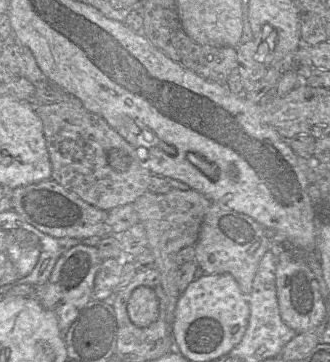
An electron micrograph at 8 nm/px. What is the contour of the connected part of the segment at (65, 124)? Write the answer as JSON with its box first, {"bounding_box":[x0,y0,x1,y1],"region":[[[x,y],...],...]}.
{"bounding_box":[35,99,152,211],"region":[[[78,99],[46,103],[35,113],[43,124],[52,180],[104,211],[134,203],[147,191],[152,173],[142,166],[144,161],[102,117],[87,111]]]}

